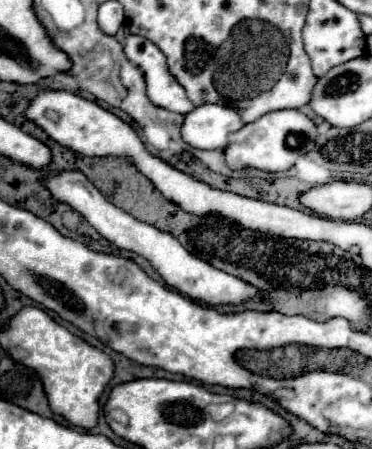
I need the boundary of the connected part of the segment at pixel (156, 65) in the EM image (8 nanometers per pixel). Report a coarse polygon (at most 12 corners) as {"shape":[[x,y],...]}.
{"shape":[[140,35],[124,53],[144,71],[154,105],[184,115],[194,109],[168,71],[164,53]]}

